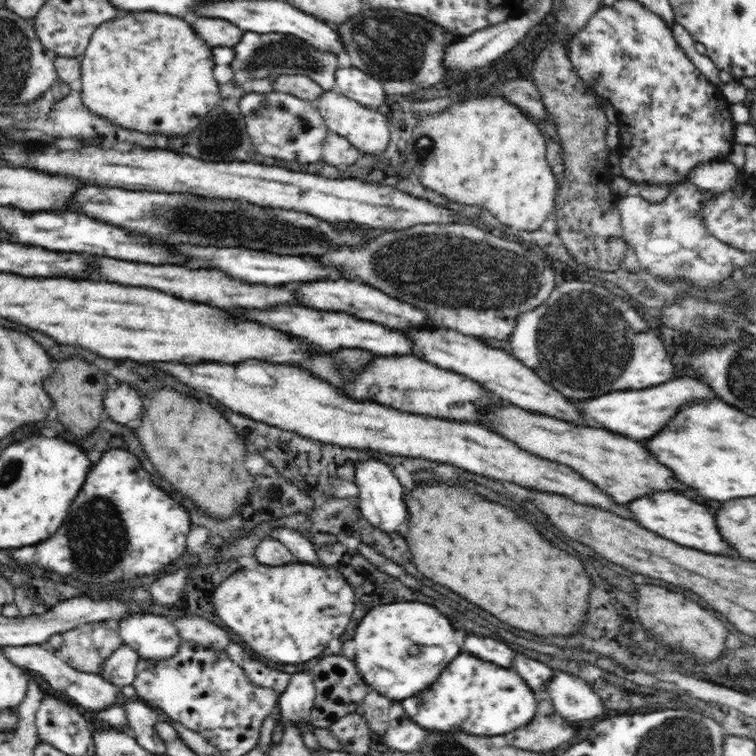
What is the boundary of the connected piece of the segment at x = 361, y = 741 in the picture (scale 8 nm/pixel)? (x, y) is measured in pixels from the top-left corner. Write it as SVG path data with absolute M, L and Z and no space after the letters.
M360 712L350 713L329 726L329 731L338 739L344 753L369 754L370 729Z

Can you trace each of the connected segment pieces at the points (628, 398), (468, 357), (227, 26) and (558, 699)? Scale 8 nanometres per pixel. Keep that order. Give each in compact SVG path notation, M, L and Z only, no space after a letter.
M674 378L670 382L652 386L652 388L644 388L644 390L616 390L616 392L608 392L600 398L590 398L590 400L574 400L576 408L580 410L584 420L592 420L594 424L600 424L602 428L628 436L632 440L644 440L654 436L656 432L660 432L660 428L664 428L664 424L676 414L678 406L684 402L696 402L702 398L712 398L712 390L694 378Z
M412 328L405 330L404 333L412 341L413 354L418 358L477 382L505 404L516 405L524 410L546 414L546 416L556 416L556 418L560 416L562 420L574 424L584 424L572 402L568 402L560 392L556 392L550 384L540 380L531 368L504 349L493 349L477 337L462 334L460 331L444 330L444 328L418 328L418 330Z
M196 18L192 22L194 32L206 42L209 47L235 45L242 37L243 32L237 24L218 18Z
M554 670L546 692L553 702L555 712L564 720L580 722L602 716L606 712L602 699L590 689L586 680L574 678L572 673Z

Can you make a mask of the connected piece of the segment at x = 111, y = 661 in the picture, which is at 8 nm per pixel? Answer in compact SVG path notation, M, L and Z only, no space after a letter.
M120 645L109 655L100 675L120 687L130 686L136 678L139 654L128 645Z

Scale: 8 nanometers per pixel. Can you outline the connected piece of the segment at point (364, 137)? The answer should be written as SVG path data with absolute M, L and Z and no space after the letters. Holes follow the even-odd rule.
M333 90L325 91L316 102L318 112L325 120L329 132L343 136L350 141L350 144L361 152L368 154L382 154L390 142L390 124L387 111L375 110L365 107L359 102L342 94L336 94ZM384 112L384 114L382 114Z

